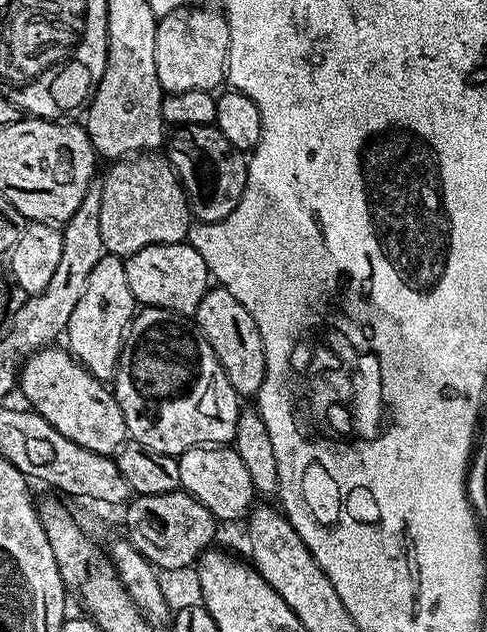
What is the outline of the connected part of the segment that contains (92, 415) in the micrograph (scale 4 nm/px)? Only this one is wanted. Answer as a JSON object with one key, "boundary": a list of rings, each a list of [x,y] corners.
{"boundary":[[[43,348],[25,359],[20,369],[20,392],[27,398],[29,409],[44,416],[60,436],[68,436],[72,444],[97,454],[113,455],[123,449],[128,435],[124,412],[114,398],[113,389],[91,376],[74,359],[69,349]]]}

